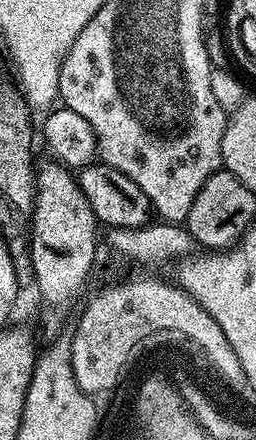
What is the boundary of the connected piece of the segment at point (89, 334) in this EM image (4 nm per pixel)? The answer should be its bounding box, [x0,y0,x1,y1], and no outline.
[70,275,214,397]

